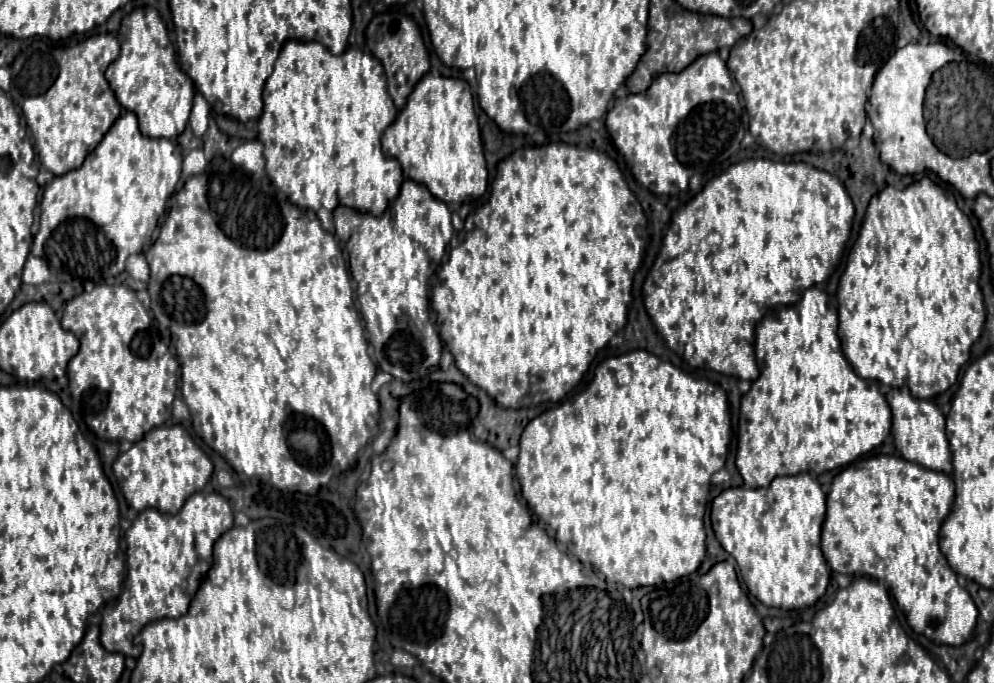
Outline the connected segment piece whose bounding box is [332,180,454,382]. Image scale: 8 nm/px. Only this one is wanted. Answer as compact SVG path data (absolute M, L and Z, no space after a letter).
M404 180L398 196L380 218L346 206L338 206L332 215L335 235L340 242L346 242L350 254L350 270L356 280L356 298L360 302L360 312L366 322L374 362L380 366L380 370L390 372L394 378L400 378L404 382L428 374L432 368L438 366L442 354L440 336L428 314L428 278L432 276L434 266L442 264L446 246L454 232L448 205L434 198L424 184Z

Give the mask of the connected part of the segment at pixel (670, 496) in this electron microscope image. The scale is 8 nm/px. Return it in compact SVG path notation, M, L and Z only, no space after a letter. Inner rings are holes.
M646 350L626 352L620 356L602 360L596 366L594 378L586 386L586 390L582 390L570 400L560 402L554 408L548 408L546 412L542 412L540 416L536 416L526 424L520 436L520 454L516 464L516 478L520 482L520 490L524 496L524 498L518 498L518 502L528 510L532 518L532 526L528 530L546 530L550 538L558 540L556 541L558 550L566 554L570 560L582 564L582 572L586 576L588 586L592 586L592 580L594 580L600 588L606 588L614 600L623 600L624 589L658 586L662 582L672 582L680 576L686 576L698 570L706 554L706 532L704 532L702 518L708 502L710 478L714 472L724 468L728 444L730 444L730 416L728 416L726 392L720 386L714 386L705 379L692 378L692 375L672 366L670 362L662 362L654 354L648 354Z

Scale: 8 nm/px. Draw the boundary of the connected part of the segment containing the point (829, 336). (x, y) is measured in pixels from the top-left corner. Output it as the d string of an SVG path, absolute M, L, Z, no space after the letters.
M816 286L804 290L800 300L794 304L768 310L768 314L758 322L754 350L760 376L742 396L738 420L736 468L746 486L768 486L776 476L790 476L800 472L822 474L826 470L842 468L862 454L868 454L872 448L880 446L890 434L892 418L886 398L880 394L874 380L864 380L854 374L852 366L842 356L836 330L836 302Z

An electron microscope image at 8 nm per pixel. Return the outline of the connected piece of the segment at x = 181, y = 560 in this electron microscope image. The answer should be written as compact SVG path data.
M196 492L196 494L192 494L186 500L186 504L182 506L182 510L174 516L158 512L154 508L142 510L124 534L126 544L128 544L128 550L126 550L128 576L126 576L122 594L124 594L126 602L108 602L102 608L102 624L100 624L102 646L108 652L118 652L118 654L124 654L124 656L138 658L140 648L134 650L132 640L138 636L142 626L146 626L152 620L178 618L178 616L186 614L186 610L190 606L190 598L196 594L202 578L206 576L206 572L212 566L212 546L226 530L230 530L230 526L234 526L232 508L230 508L228 500L218 492Z

